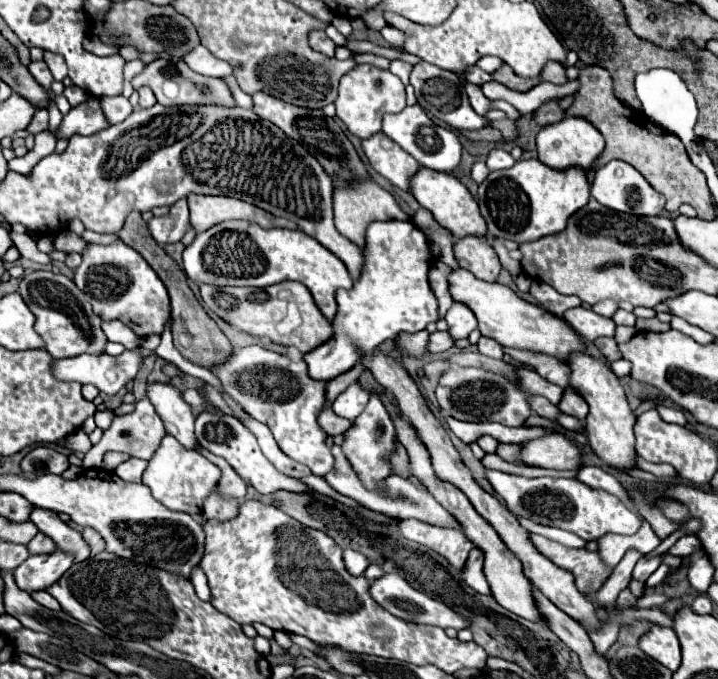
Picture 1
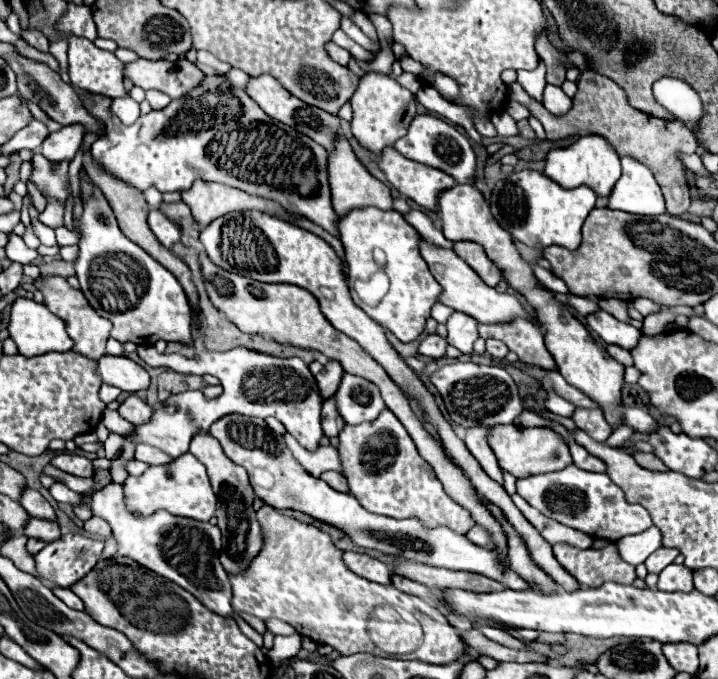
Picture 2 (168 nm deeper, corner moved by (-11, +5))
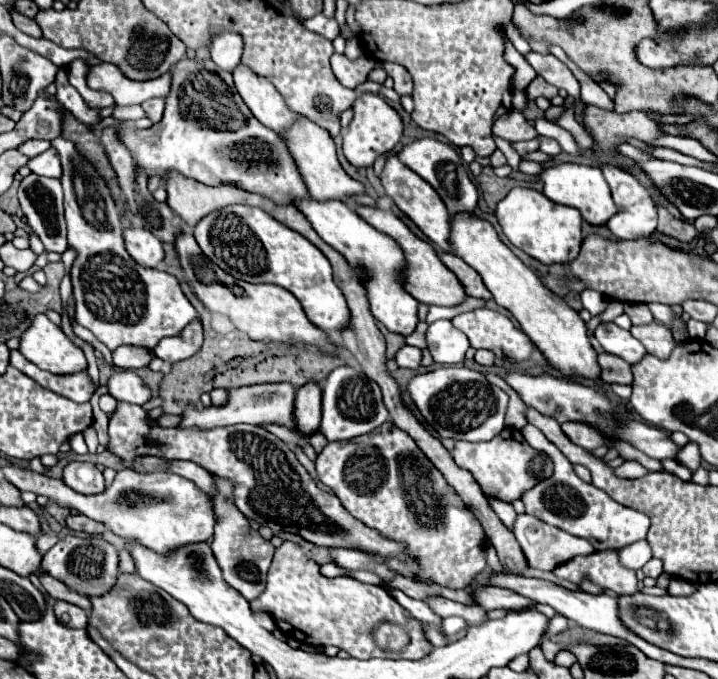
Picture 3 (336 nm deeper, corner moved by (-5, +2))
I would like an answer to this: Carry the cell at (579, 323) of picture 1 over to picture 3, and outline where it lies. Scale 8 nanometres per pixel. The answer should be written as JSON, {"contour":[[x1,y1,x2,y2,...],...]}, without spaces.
{"contour":[[602,323,594,331,594,337,604,347,606,353,622,357,630,365,638,363,646,355,644,345,638,339,634,339,630,331,624,331,618,325,614,325,614,323]]}

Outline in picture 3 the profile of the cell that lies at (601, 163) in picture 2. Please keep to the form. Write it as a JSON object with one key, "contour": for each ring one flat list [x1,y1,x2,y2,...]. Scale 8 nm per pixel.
{"contour":[[562,163,558,167,546,169,540,177,544,181,544,195,550,201,578,209,582,219,590,225,596,225,596,227,606,225,608,219,618,211,614,201,612,201,610,187,608,187,602,171,596,169,596,167,586,167,586,165,576,165,576,163]]}

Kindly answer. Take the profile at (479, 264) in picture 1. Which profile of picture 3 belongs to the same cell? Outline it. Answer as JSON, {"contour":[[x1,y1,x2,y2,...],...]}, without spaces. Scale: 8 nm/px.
{"contour":[[438,251,438,255,440,255,442,263,444,263,450,271,454,271,454,275,456,275,458,281,462,283,466,295,476,297,476,299,486,299,486,301,492,299,490,291,488,291,486,285,482,283,482,277,480,277,470,265,466,265,460,257,456,257,456,255,452,255,452,253,440,253,440,251]]}

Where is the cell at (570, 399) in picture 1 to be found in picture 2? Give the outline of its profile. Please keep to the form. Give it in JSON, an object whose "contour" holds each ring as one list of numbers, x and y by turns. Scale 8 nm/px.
{"contour":[[576,408,572,420,580,430,584,430,590,438,604,442,612,434,612,426,604,420,600,408]]}

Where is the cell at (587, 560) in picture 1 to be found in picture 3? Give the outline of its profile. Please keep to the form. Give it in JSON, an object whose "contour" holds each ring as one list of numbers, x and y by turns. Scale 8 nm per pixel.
{"contour":[[594,551,592,555,574,557,570,563,556,567,554,577,570,583,580,583,584,577,590,577,600,587,618,595,634,595,638,591,636,571,620,563,618,551]]}

